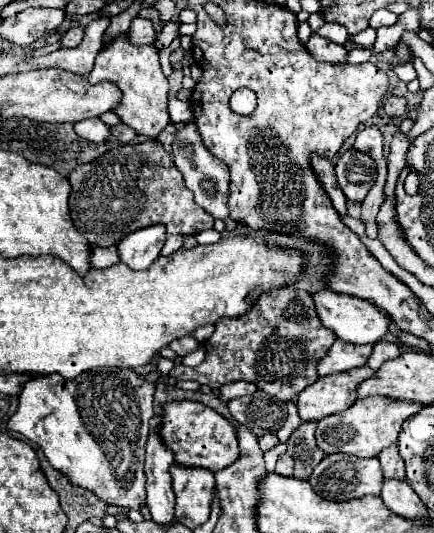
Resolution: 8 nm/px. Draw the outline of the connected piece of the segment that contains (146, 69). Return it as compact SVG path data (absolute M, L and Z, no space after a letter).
M123 35L115 41L107 43L99 51L99 55L95 59L95 67L89 73L87 81L91 85L109 81L109 83L115 83L121 89L123 97L113 111L117 113L121 123L129 125L137 135L157 139L159 133L167 127L167 123L169 123L169 113L167 113L169 83L167 83L167 77L161 71L159 55L157 55L155 47L151 47L151 45L131 45Z

